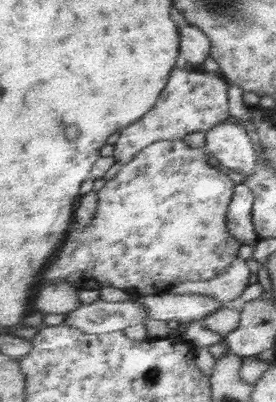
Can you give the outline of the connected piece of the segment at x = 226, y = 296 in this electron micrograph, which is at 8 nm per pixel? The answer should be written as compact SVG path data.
M237 257L230 263L226 272L223 272L210 280L174 283L169 286L168 290L164 290L164 292L167 292L168 294L208 295L209 297L218 299L221 302L221 306L226 306L226 304L229 304L230 301L233 301L236 297L239 297L242 294L242 291L249 285L248 278L250 278L251 274L248 265L246 265L246 261Z

